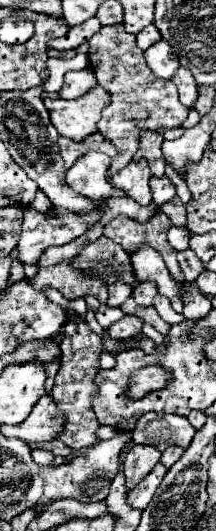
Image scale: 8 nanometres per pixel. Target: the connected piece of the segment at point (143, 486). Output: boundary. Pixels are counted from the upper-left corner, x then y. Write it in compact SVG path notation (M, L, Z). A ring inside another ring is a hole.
M159 462L159 464L151 470L151 474L147 474L133 490L129 490L129 494L127 494L127 504L133 506L133 508L137 508L137 510L145 510L165 474L167 474L167 468Z

